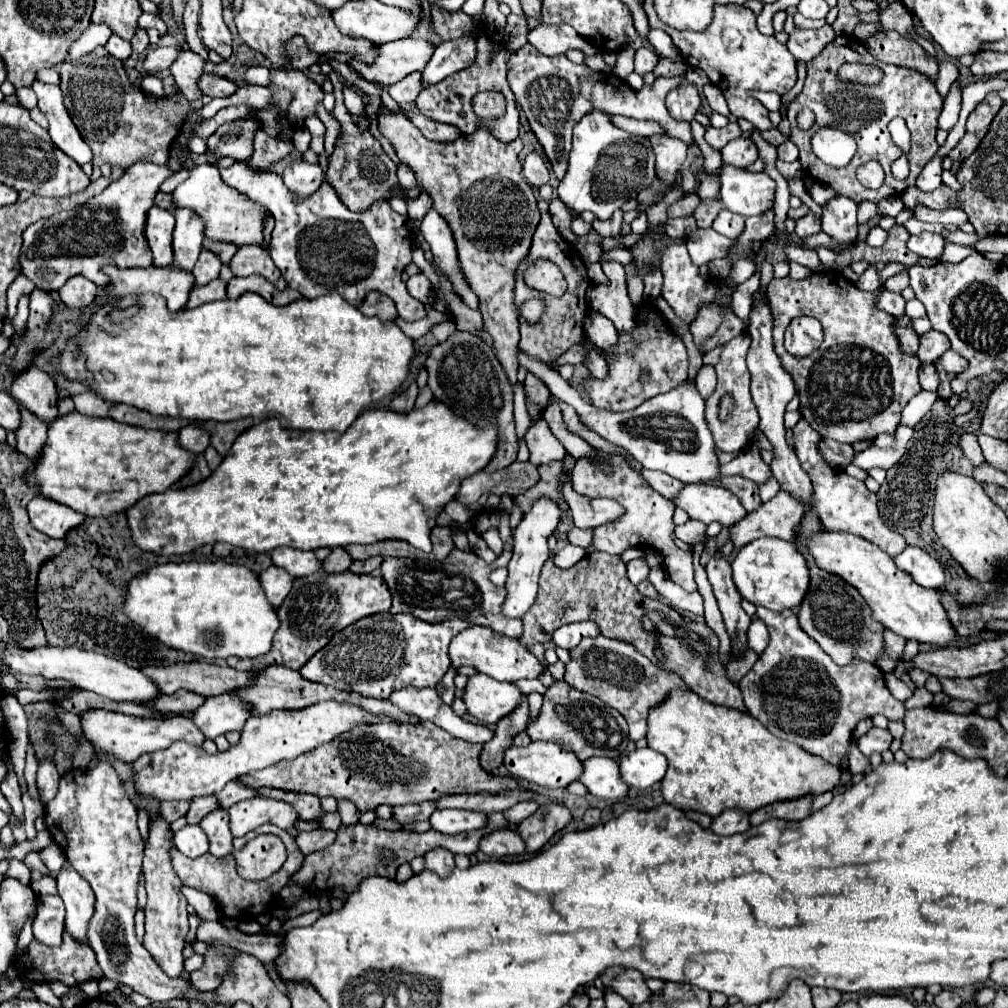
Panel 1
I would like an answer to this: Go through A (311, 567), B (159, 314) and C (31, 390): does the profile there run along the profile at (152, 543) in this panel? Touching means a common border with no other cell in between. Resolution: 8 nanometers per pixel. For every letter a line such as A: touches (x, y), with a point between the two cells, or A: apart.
A: touches (292, 547)
B: touches (314, 429)
C: apart

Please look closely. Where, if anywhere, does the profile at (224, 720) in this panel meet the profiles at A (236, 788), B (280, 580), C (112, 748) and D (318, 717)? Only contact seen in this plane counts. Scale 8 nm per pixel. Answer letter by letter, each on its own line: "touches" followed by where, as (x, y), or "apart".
A: apart
B: apart
C: touches (199, 728)
D: touches (244, 724)

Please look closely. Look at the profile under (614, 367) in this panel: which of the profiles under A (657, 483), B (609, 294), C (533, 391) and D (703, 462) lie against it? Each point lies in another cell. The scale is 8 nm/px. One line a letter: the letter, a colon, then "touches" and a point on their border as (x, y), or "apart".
A: apart
B: touches (634, 323)
C: apart
D: touches (639, 404)

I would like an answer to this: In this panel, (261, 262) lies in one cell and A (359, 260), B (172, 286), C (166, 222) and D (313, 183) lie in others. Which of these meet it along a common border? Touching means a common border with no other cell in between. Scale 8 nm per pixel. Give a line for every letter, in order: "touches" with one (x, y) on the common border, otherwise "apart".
A: touches (277, 268)
B: apart
C: apart
D: apart

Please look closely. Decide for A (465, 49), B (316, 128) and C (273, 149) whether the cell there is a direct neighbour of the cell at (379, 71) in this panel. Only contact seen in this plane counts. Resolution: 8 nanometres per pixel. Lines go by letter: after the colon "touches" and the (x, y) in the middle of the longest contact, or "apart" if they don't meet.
A: touches (428, 59)
B: apart
C: apart

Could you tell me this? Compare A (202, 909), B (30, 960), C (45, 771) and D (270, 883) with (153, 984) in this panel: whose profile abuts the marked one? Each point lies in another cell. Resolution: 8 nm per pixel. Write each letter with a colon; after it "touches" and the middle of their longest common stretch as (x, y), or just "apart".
A: apart
B: touches (96, 959)
C: touches (56, 791)
D: apart

